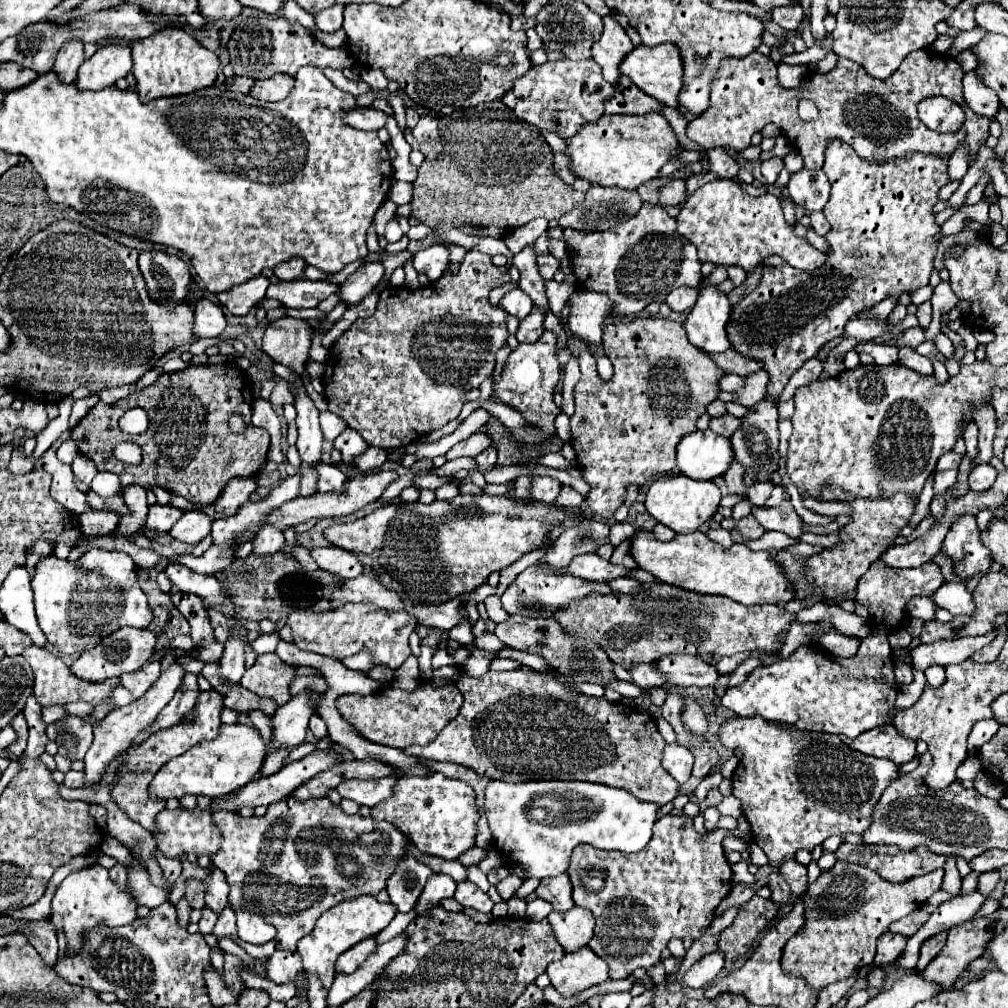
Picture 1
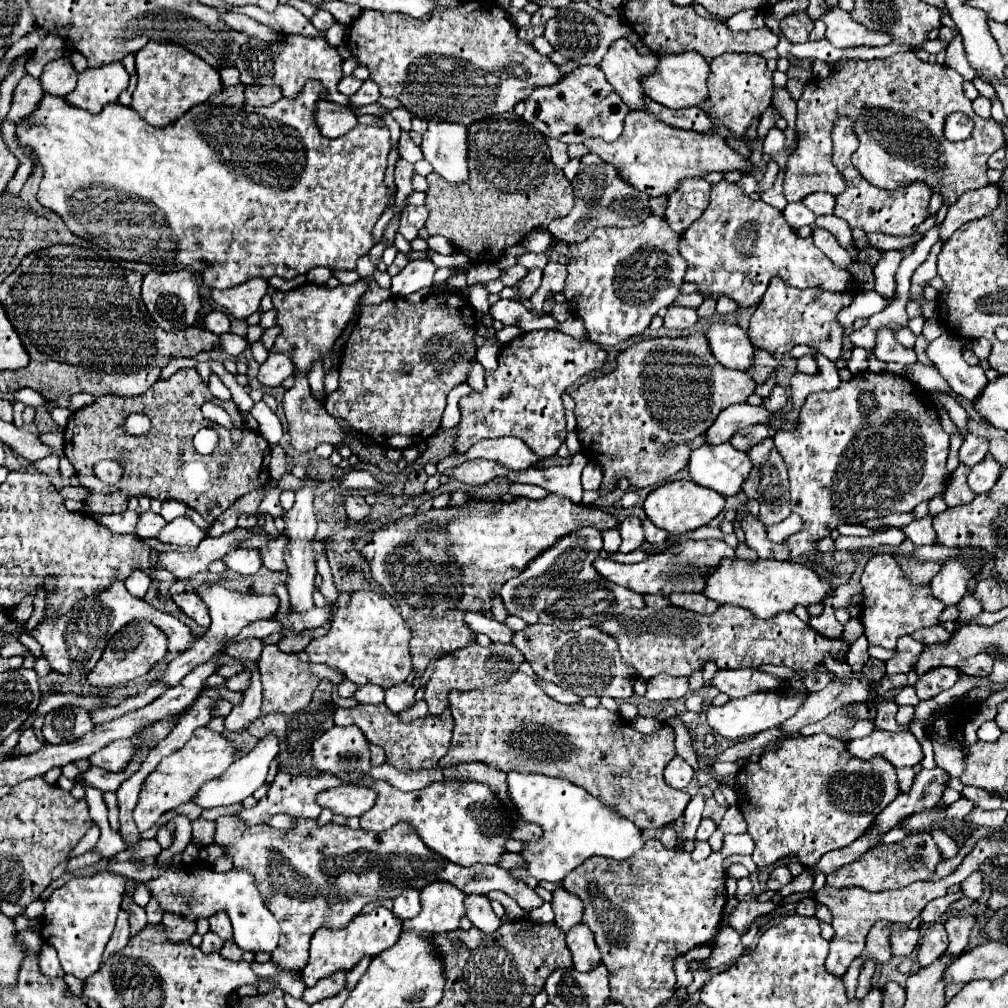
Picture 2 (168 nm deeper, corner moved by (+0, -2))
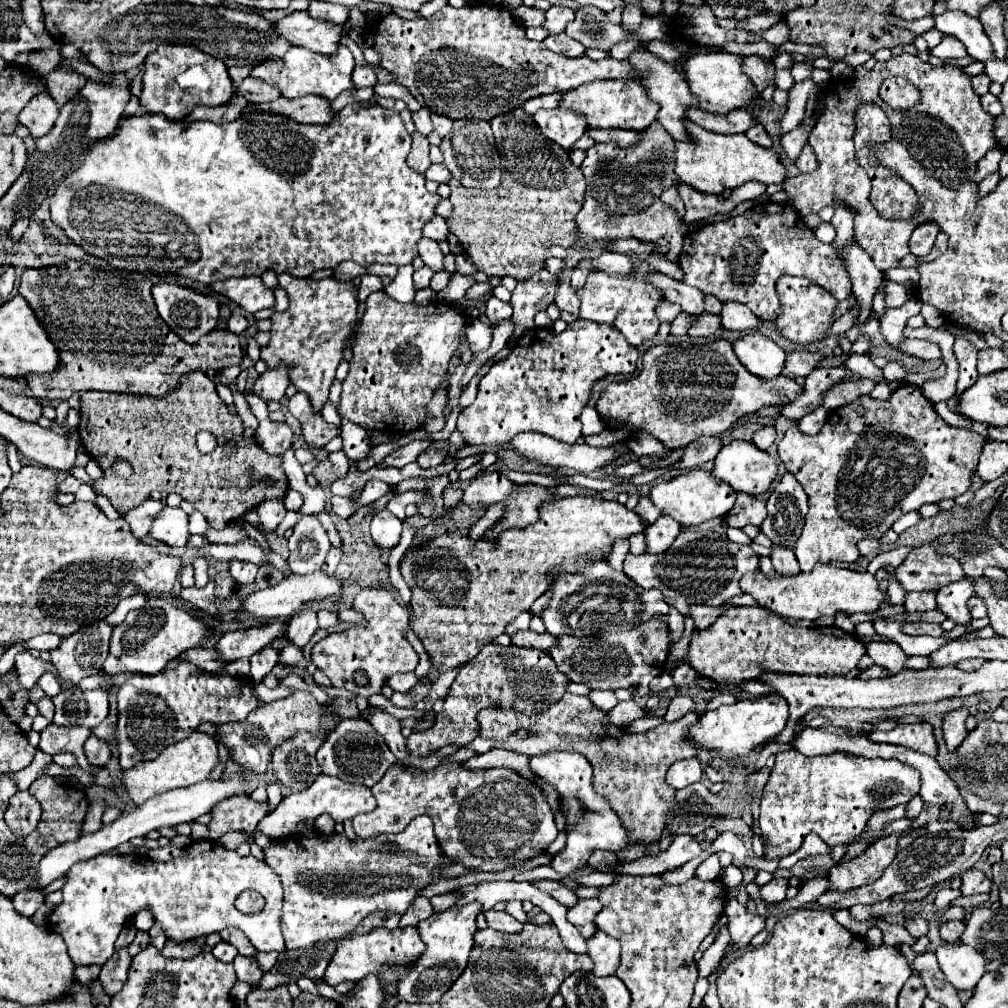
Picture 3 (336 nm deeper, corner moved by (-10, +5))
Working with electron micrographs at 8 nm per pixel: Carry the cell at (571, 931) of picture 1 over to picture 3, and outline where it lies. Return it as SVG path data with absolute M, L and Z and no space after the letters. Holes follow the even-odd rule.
M596 931L592 939L588 939L588 955L594 961L594 975L608 977L614 975L620 965L620 945L616 939L608 937L606 933Z

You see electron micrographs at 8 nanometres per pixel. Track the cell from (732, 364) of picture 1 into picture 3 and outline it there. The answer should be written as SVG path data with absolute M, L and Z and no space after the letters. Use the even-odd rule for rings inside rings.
M794 351L788 353L786 357L786 367L784 367L784 375L788 377L808 377L822 361L824 357L820 353L810 353L810 351Z

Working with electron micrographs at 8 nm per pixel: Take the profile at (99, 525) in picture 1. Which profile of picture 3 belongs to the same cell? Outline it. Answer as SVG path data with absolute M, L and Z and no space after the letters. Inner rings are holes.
M188 373L180 389L174 389L172 393L168 393L168 397L160 401L156 401L154 397L138 397L138 395L126 395L126 393L122 395L122 393L102 393L102 391L80 391L80 413L82 413L80 425L78 425L80 439L88 455L94 461L98 461L98 465L104 471L102 477L94 481L94 487L100 489L122 515L128 509L132 509L132 505L140 505L140 501L146 501L152 491L168 491L168 493L178 493L182 499L190 501L192 505L202 505L202 515L206 517L210 527L224 529L224 525L252 511L260 503L268 499L282 499L286 495L288 479L284 475L280 457L268 455L254 437L252 439L242 437L244 425L240 417L228 411L228 407L222 403L222 399L216 393L216 385L204 373ZM202 429L210 431L218 441L218 447L210 455L202 455L196 449L196 433ZM226 441L232 441L236 445L234 455L226 455L222 451ZM116 459L126 459L132 465L134 473L128 479L116 475L110 469L110 465ZM266 475L276 479L274 487L266 487L262 483L262 477Z

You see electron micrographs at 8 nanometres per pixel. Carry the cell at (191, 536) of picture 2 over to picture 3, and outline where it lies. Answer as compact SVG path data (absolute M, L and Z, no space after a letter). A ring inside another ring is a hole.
M164 507L156 515L148 535L170 547L182 547L188 541L188 515L180 507Z

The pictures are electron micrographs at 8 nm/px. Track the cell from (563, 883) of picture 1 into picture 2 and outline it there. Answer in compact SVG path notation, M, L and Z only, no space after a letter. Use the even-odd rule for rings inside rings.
M562 886L552 892L552 910L556 914L554 922L566 932L582 920L582 902L574 894L566 892Z

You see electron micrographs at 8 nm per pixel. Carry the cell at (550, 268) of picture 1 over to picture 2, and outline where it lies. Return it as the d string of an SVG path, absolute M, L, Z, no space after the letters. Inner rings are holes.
M532 268L524 276L524 280L520 280L520 292L522 292L522 296L530 298L530 294L540 286L540 280L542 280L542 270L540 268Z

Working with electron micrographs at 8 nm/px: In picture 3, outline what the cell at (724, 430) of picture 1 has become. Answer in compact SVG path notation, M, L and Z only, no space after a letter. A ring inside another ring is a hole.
M762 427L760 431L756 431L756 435L754 435L754 445L758 447L758 449L762 449L762 451L766 451L772 443L774 443L774 439L776 439L776 431L774 431L774 427Z

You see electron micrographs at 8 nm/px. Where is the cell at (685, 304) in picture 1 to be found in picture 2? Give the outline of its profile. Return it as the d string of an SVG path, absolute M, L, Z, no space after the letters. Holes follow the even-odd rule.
M668 306L668 312L664 316L664 326L666 328L688 328L698 320L698 314L694 308L684 308L684 306Z

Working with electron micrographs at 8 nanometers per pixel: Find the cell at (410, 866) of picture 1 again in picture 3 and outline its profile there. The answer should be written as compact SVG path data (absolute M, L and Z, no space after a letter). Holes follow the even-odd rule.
M416 897L410 905L410 909L402 915L402 921L400 921L400 927L418 927L420 921L428 919L432 915L432 905L430 905L430 899L426 897Z

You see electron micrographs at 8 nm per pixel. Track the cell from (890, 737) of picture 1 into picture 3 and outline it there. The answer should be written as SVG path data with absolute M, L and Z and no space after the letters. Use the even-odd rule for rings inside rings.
M908 723L908 725L896 725L892 731L874 731L868 735L874 743L892 743L902 745L914 751L922 751L930 757L938 755L938 745L934 739L934 729L930 723Z

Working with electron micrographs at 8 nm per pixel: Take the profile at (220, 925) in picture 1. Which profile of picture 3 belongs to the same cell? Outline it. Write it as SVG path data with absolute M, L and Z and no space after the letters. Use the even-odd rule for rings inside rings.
M236 957L234 961L234 969L236 969L236 977L242 983L248 983L252 989L256 989L260 985L262 973L260 967L256 965L256 957Z

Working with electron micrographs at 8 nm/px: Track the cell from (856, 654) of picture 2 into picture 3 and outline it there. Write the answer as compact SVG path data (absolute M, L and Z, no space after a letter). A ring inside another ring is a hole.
M870 643L866 651L874 663L884 665L892 675L904 669L906 653L896 643Z

